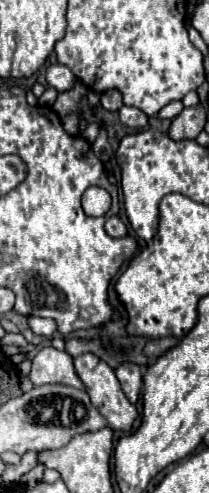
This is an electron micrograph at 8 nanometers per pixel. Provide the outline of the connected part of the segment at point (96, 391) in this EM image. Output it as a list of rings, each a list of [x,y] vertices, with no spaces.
[[[78,356],[74,360],[76,372],[86,384],[86,392],[92,404],[100,410],[100,414],[108,420],[108,426],[118,432],[130,432],[134,420],[138,418],[138,410],[124,396],[120,382],[108,364],[96,360],[96,356]]]

